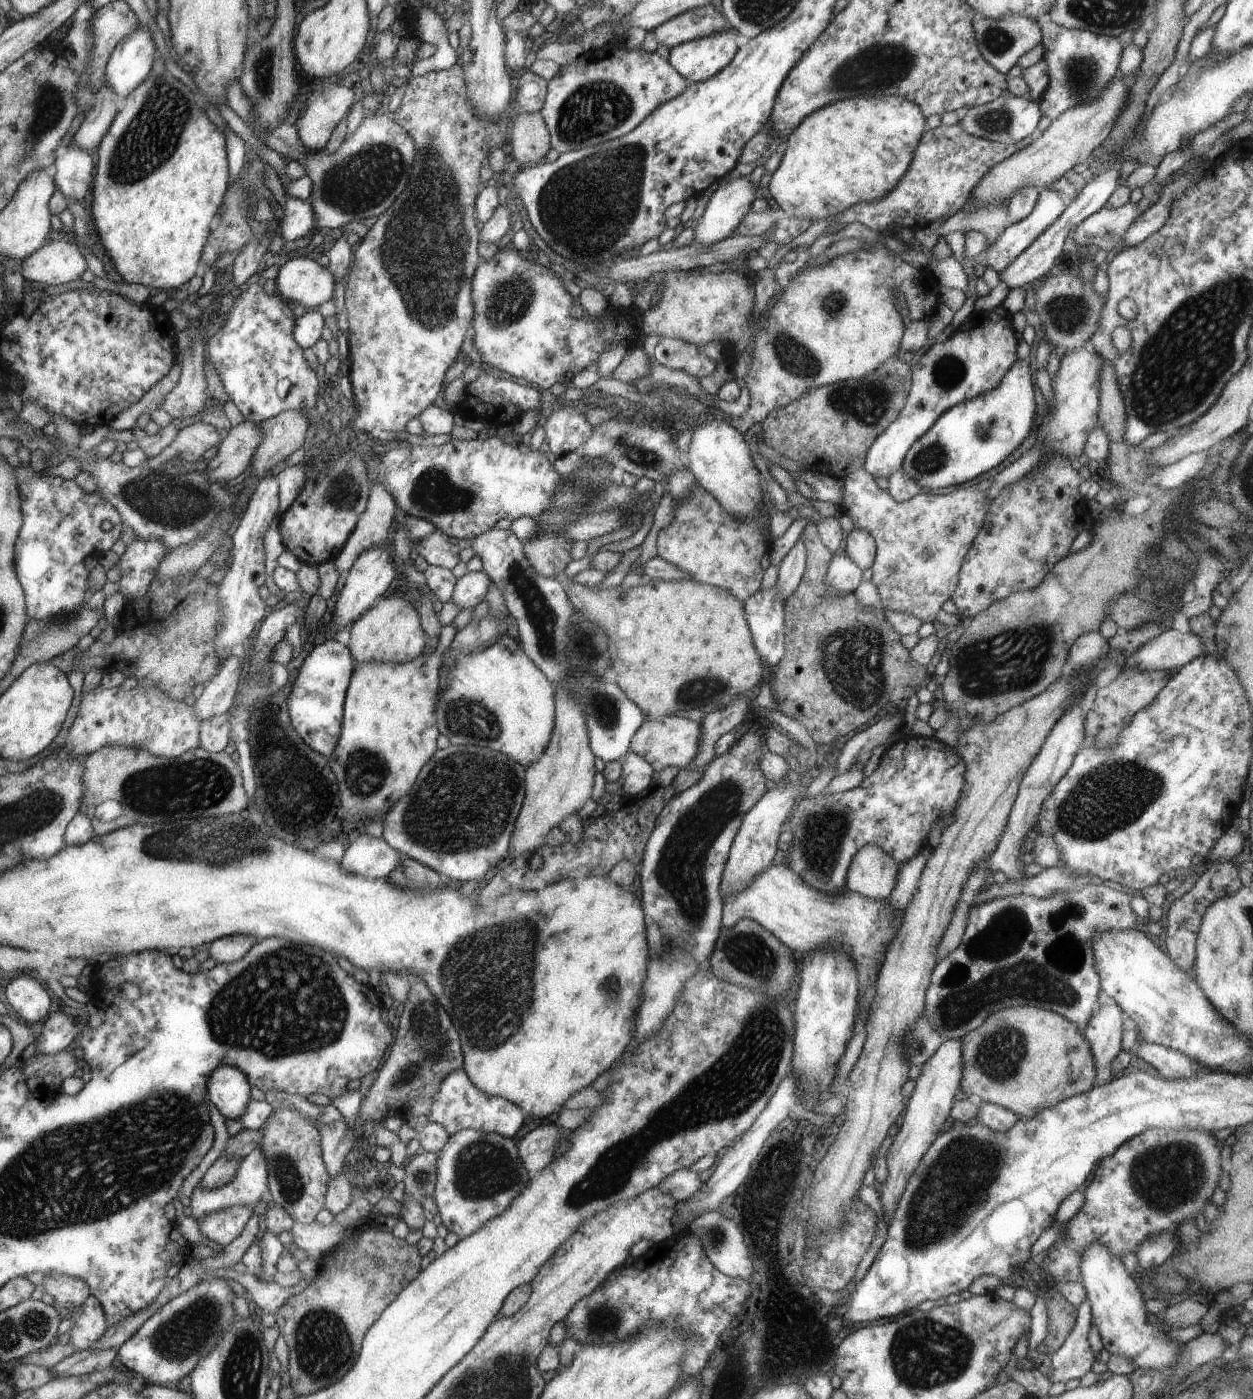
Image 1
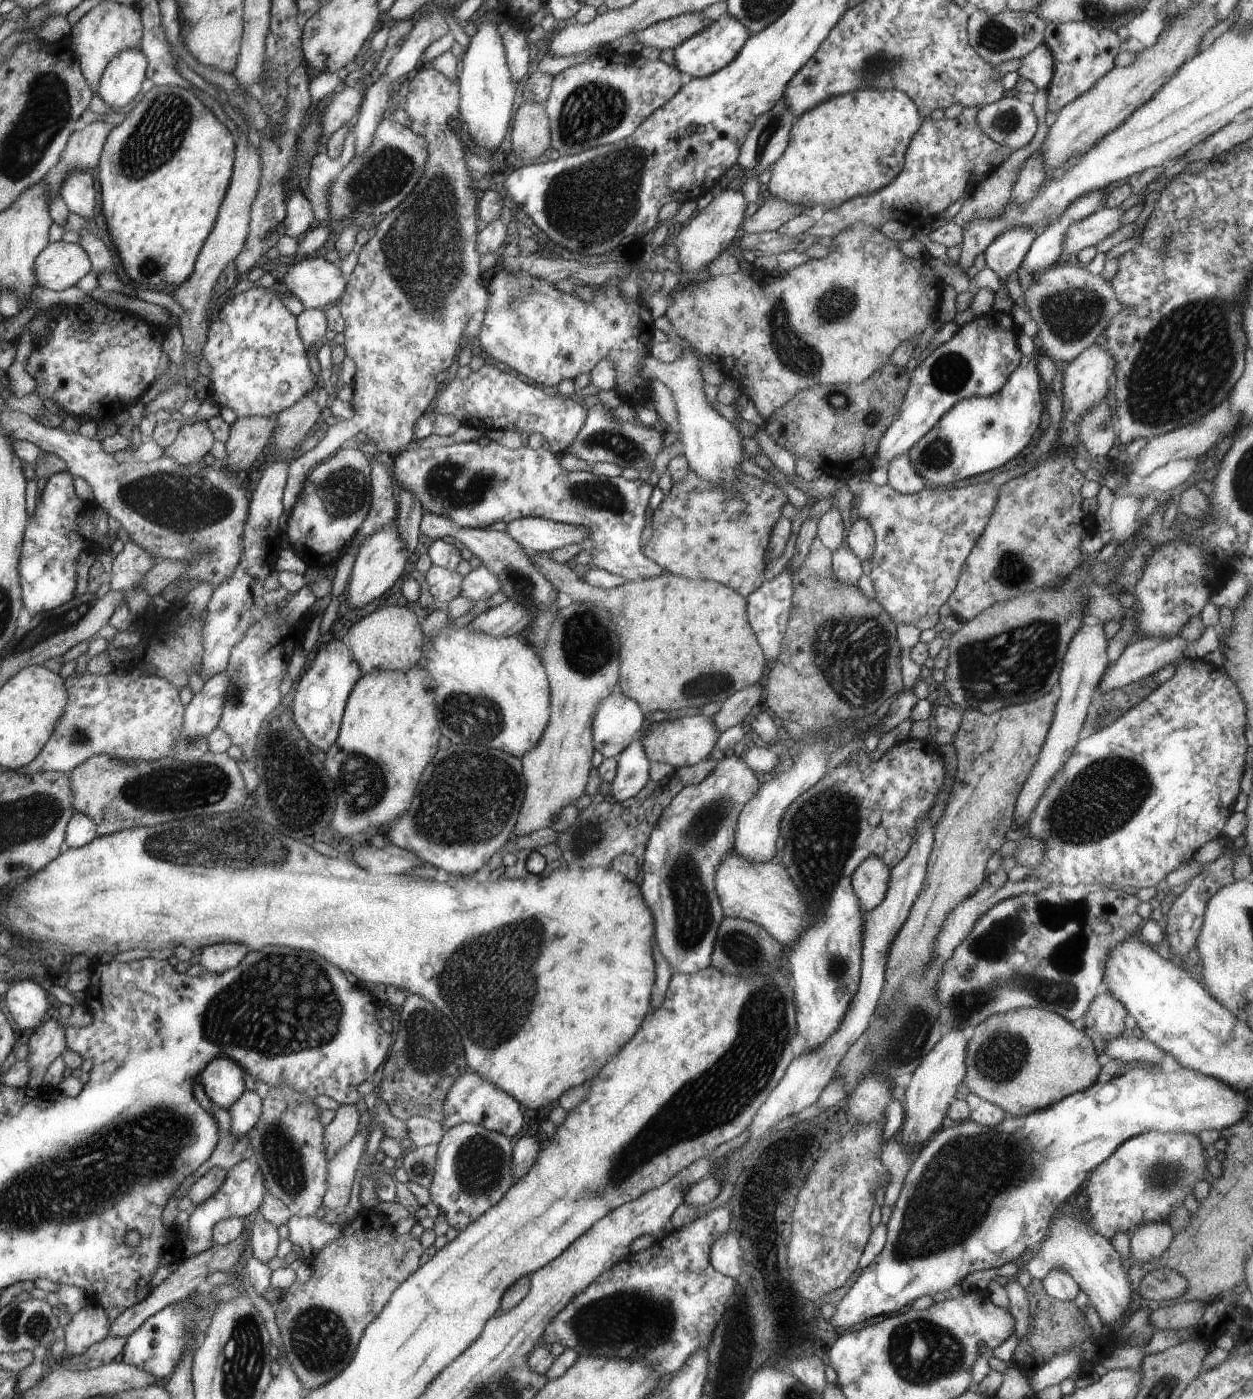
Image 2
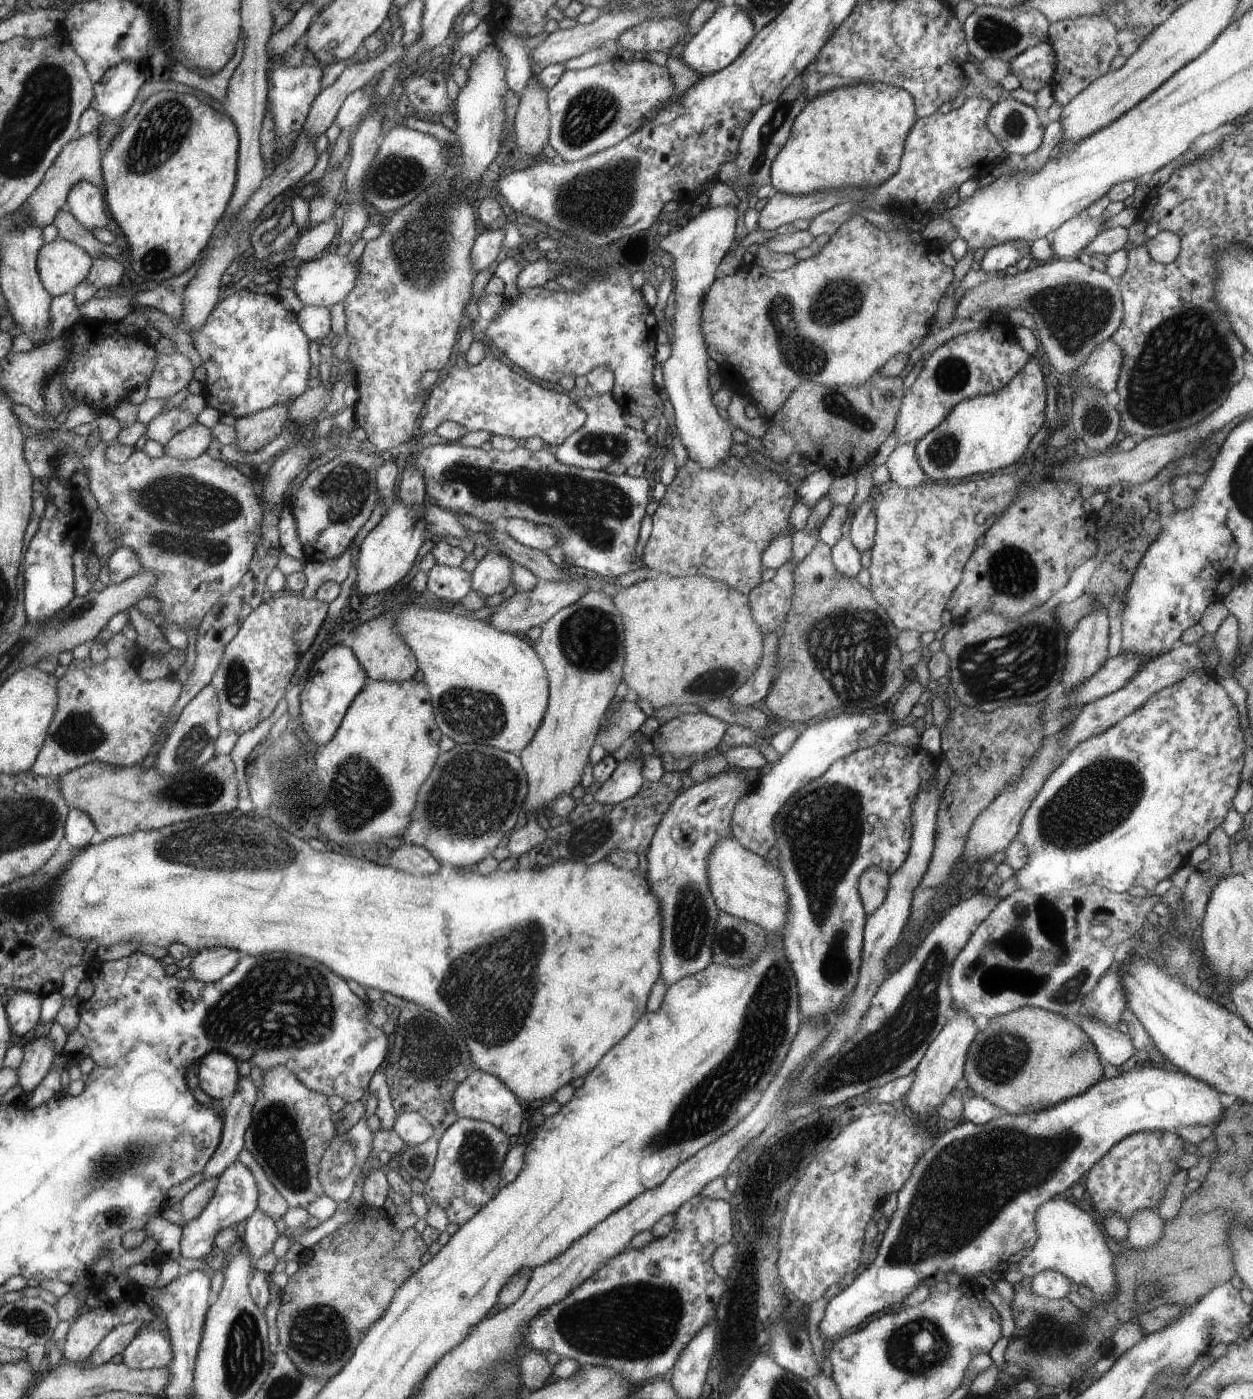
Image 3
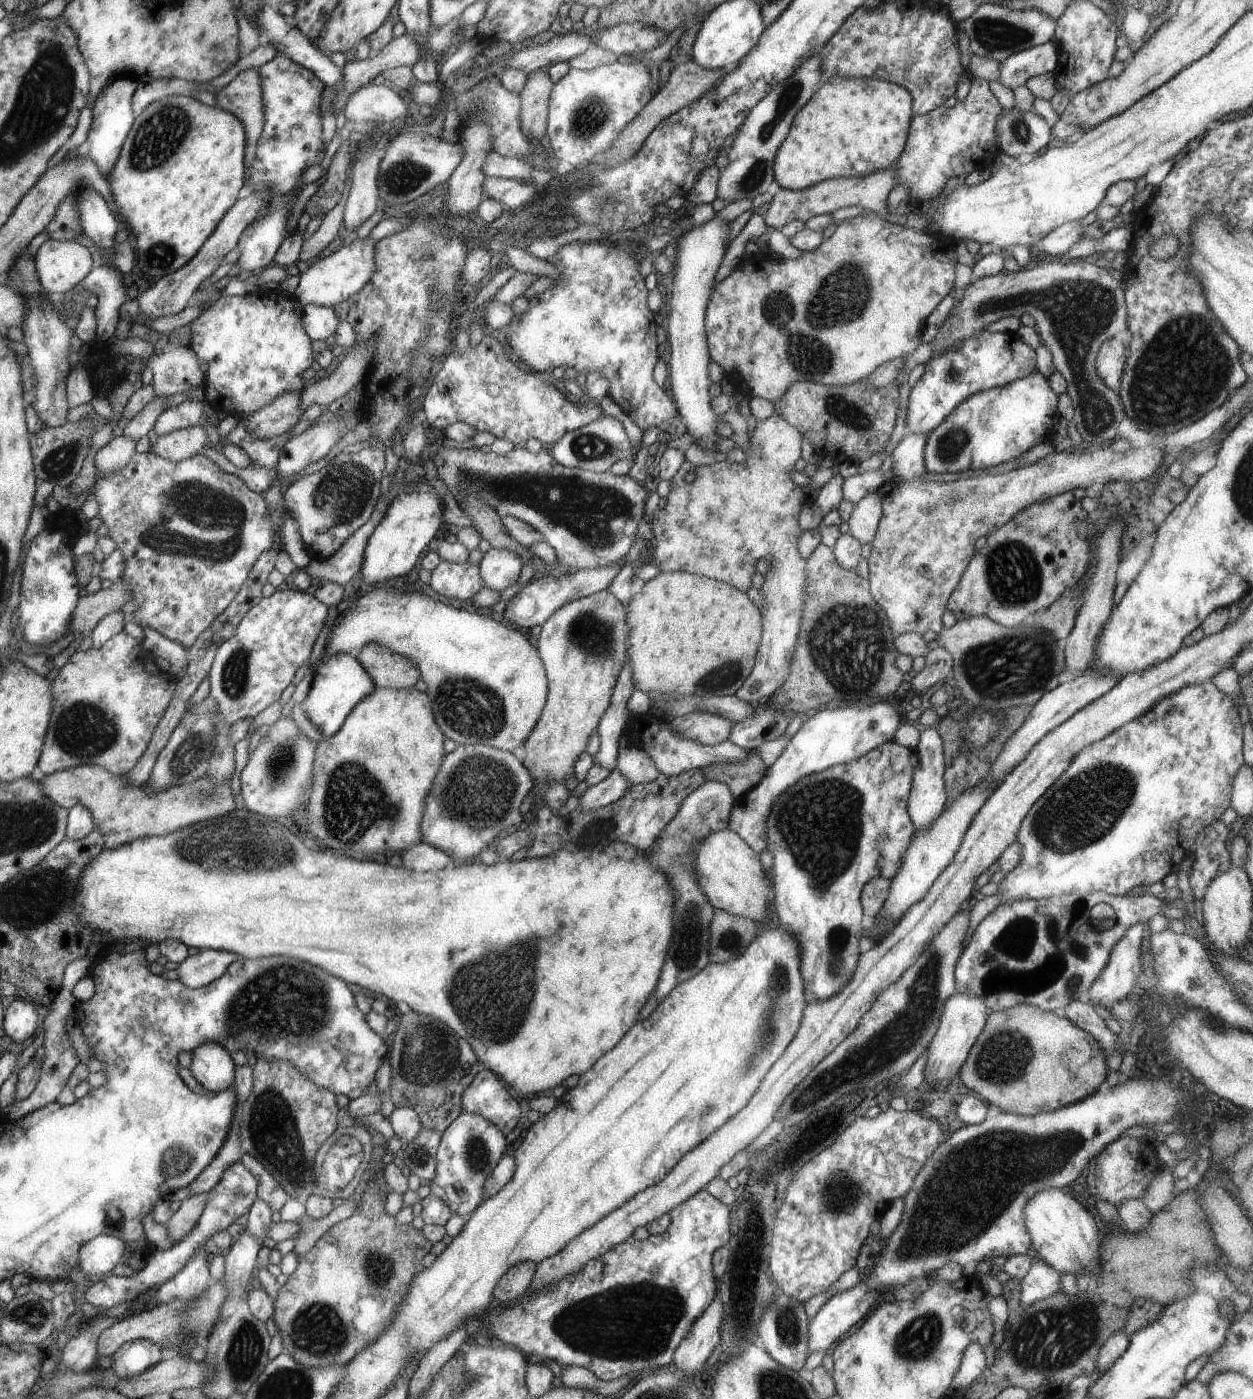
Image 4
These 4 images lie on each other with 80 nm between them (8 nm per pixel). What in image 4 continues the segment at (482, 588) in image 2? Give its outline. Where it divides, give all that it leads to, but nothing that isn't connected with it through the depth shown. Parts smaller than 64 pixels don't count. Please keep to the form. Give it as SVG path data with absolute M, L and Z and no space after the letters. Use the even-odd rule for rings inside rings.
M492 546L484 554L479 566L482 579L486 582L485 588L501 593L520 578L524 560L512 550Z

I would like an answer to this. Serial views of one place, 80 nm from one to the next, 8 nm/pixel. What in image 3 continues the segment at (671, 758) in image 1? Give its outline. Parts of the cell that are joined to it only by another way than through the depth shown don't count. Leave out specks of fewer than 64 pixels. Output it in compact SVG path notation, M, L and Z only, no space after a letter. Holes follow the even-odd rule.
M704 712L680 714L660 726L651 738L661 756L690 758L718 748L729 730L729 724Z

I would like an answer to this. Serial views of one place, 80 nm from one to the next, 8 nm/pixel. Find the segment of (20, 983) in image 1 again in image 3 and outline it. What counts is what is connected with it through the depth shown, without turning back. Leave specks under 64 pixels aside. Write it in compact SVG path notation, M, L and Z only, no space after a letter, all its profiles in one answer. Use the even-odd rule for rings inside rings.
M30 990L10 991L10 1000L5 1007L5 1014L15 1036L24 1036L40 1020L40 996Z

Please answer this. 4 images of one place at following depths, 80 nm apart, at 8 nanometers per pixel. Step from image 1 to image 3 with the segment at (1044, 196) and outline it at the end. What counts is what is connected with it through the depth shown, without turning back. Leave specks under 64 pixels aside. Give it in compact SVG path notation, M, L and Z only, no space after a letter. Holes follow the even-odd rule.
M1012 240L1006 244L998 244L990 248L980 262L980 270L988 274L1002 273L1010 266L1017 264L1018 260L1028 252L1030 244Z

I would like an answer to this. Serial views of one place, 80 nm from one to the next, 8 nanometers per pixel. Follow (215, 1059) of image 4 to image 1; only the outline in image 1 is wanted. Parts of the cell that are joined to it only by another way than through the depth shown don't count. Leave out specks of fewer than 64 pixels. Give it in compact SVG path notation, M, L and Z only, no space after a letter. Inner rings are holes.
M220 1064L210 1074L206 1092L209 1101L226 1119L238 1120L250 1102L251 1092L248 1076L230 1064Z

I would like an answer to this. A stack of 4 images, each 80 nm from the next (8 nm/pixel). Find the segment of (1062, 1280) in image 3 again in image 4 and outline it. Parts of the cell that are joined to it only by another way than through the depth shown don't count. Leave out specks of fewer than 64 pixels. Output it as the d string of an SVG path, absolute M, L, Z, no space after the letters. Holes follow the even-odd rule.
M1032 1246L1026 1255L1030 1258L1030 1270L1020 1279L1020 1306L1027 1308L1034 1302L1044 1300L1056 1292L1061 1292L1060 1274L1046 1262L1038 1258L1038 1252Z

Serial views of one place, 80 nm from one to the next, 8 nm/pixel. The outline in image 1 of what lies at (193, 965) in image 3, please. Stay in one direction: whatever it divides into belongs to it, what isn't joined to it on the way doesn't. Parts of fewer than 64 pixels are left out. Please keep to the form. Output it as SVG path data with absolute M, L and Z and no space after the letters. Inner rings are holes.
M232 934L232 936L218 939L218 942L212 942L208 948L209 956L216 964L232 964L241 960L256 942L258 938L250 934Z

